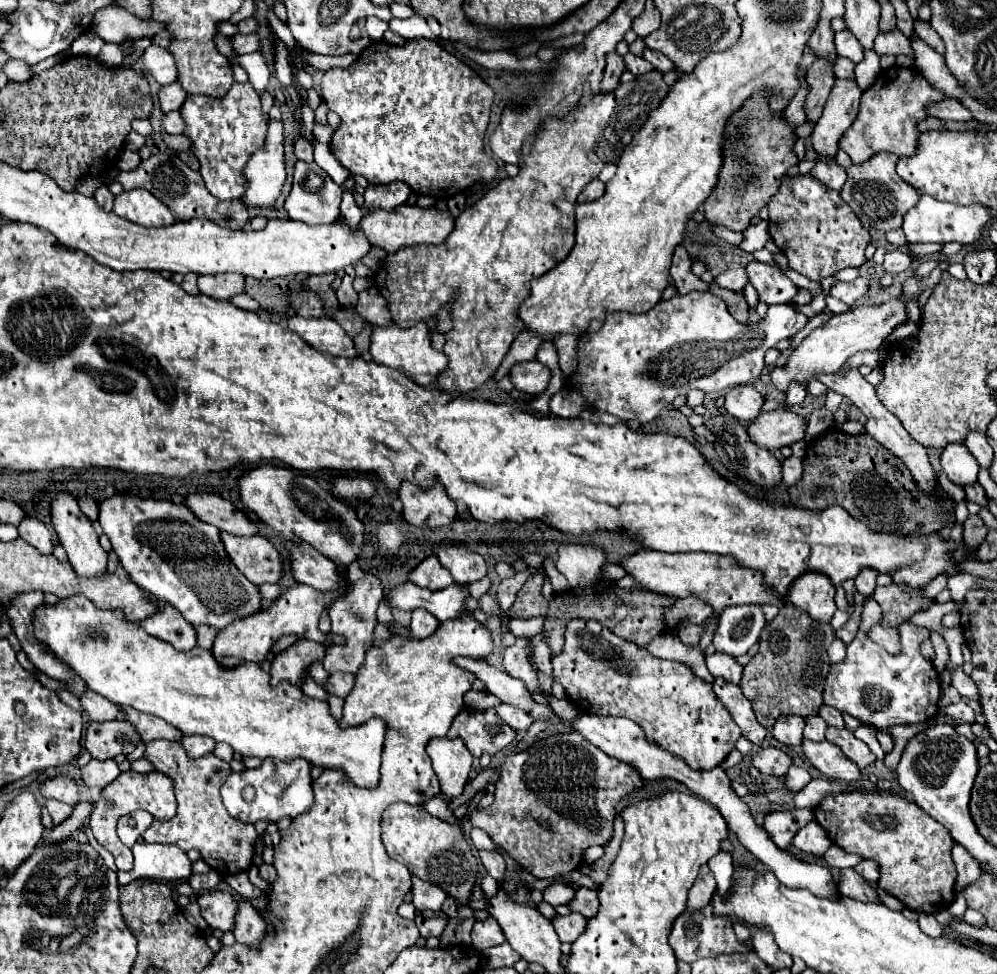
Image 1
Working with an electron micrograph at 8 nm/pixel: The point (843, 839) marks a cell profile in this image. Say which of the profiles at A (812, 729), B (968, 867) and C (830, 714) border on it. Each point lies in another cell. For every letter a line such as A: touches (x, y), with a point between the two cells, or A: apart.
A: apart
B: touches (955, 867)
C: apart

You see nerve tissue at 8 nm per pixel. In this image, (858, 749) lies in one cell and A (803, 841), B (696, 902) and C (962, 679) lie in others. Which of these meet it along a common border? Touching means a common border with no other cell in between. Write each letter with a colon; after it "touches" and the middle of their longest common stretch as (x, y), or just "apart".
A: apart
B: apart
C: apart

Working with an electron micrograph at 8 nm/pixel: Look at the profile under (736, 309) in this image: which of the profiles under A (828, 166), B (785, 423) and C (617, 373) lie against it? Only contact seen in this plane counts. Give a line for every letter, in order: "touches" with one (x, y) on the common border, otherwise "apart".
A: apart
B: apart
C: touches (726, 307)

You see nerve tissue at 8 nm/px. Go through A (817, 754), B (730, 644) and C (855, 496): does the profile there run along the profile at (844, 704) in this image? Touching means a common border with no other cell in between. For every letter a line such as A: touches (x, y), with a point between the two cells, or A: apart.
A: apart
B: apart
C: apart

